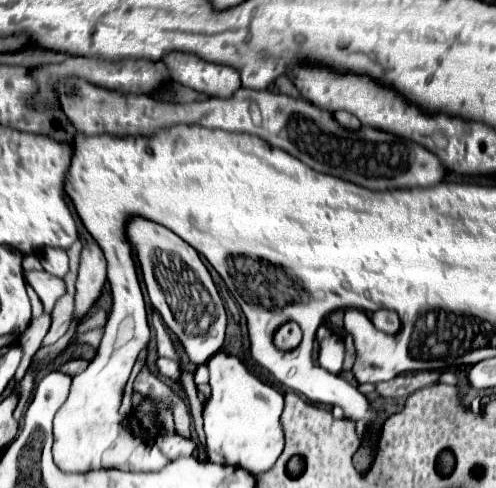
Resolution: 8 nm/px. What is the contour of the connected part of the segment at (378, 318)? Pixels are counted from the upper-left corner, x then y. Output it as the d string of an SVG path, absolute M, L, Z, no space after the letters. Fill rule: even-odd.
M376 311L372 313L372 323L374 327L388 331L388 333L396 333L400 323L398 323L398 315L394 311Z

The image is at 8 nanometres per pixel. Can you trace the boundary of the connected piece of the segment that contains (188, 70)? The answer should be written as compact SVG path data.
M170 53L164 57L164 63L172 81L178 81L198 93L206 93L208 97L230 99L236 89L240 89L238 71L232 67L206 63L194 55L184 53Z

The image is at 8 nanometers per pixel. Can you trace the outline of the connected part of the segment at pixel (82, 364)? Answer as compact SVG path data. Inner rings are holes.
M70 359L70 361L62 363L62 365L60 365L56 371L60 371L60 373L66 373L66 375L74 377L74 375L82 373L82 371L84 371L88 365L90 365L90 361L86 361L86 359Z

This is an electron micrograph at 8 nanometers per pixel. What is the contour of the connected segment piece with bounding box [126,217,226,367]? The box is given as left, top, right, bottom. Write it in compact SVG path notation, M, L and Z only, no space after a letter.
M132 217L126 223L128 243L138 259L142 277L146 281L146 293L152 307L162 315L164 323L176 333L182 341L188 361L196 367L206 363L224 343L226 331L226 311L218 295L218 289L202 263L194 247L184 239L174 235L168 227L154 223L144 217Z

